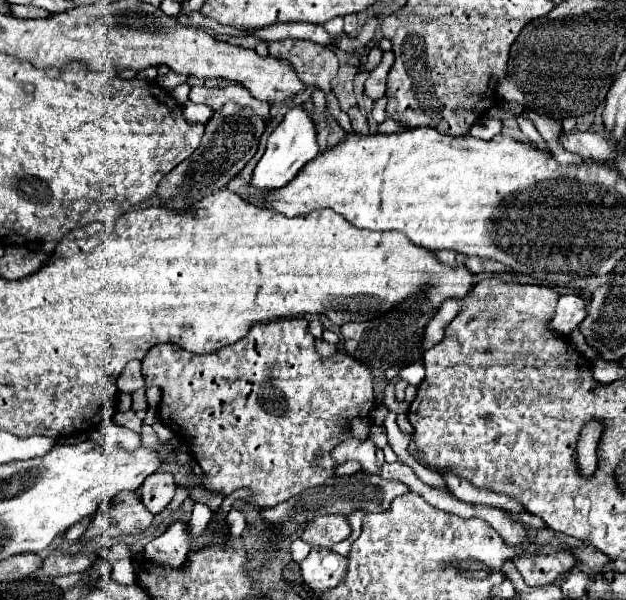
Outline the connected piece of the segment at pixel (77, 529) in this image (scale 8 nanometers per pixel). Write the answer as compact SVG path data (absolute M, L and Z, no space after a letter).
M92 515L84 518L83 520L73 525L65 533L66 540L69 544L74 544L76 540L79 540L81 538L83 533L86 531L91 519L92 519Z

